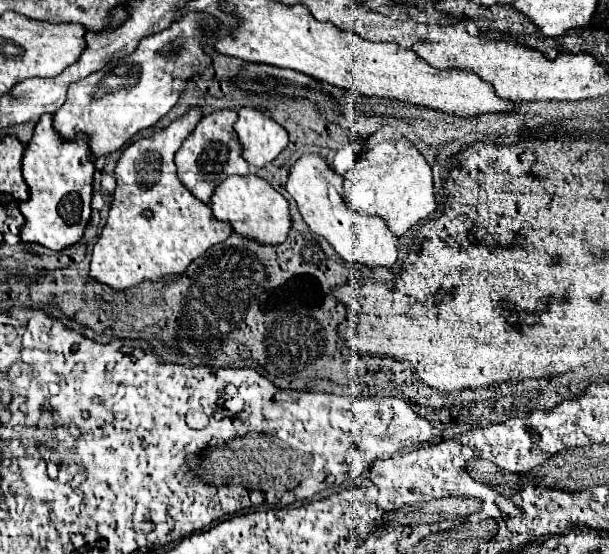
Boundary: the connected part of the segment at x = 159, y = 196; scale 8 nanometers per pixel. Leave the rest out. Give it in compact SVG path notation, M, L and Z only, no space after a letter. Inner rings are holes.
M192 106L188 112L180 118L176 118L170 126L156 130L148 138L134 140L120 156L116 164L116 190L112 196L112 208L106 226L102 228L102 234L92 250L92 262L90 262L90 276L102 284L108 284L114 290L126 290L134 284L140 284L142 280L162 280L170 274L182 274L188 264L196 258L200 258L210 246L226 240L230 236L230 226L226 222L218 222L204 202L198 202L190 190L182 186L182 182L176 176L174 166L174 154L186 140L186 136L194 130L194 126L202 120L204 110L202 106Z

